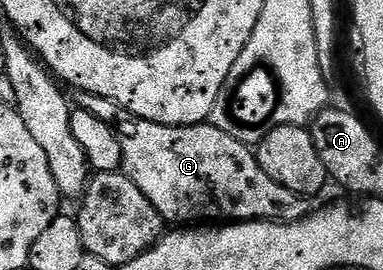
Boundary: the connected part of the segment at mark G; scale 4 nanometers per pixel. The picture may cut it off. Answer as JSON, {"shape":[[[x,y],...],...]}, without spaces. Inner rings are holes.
{"shape":[[[85,91],[79,92],[75,97],[77,99],[74,99],[74,103],[79,110],[94,113],[98,121],[106,121],[106,125],[112,127],[122,149],[122,174],[134,181],[138,189],[142,189],[146,201],[150,201],[150,205],[158,209],[165,224],[200,225],[208,221],[204,219],[220,219],[216,221],[227,221],[229,224],[251,223],[254,219],[266,219],[270,223],[293,223],[310,214],[309,200],[305,196],[278,185],[278,181],[274,181],[266,173],[266,169],[262,169],[255,150],[249,144],[230,137],[230,133],[222,133],[222,129],[212,126],[211,122],[195,123],[189,127],[171,127],[146,121],[106,97]]]}

